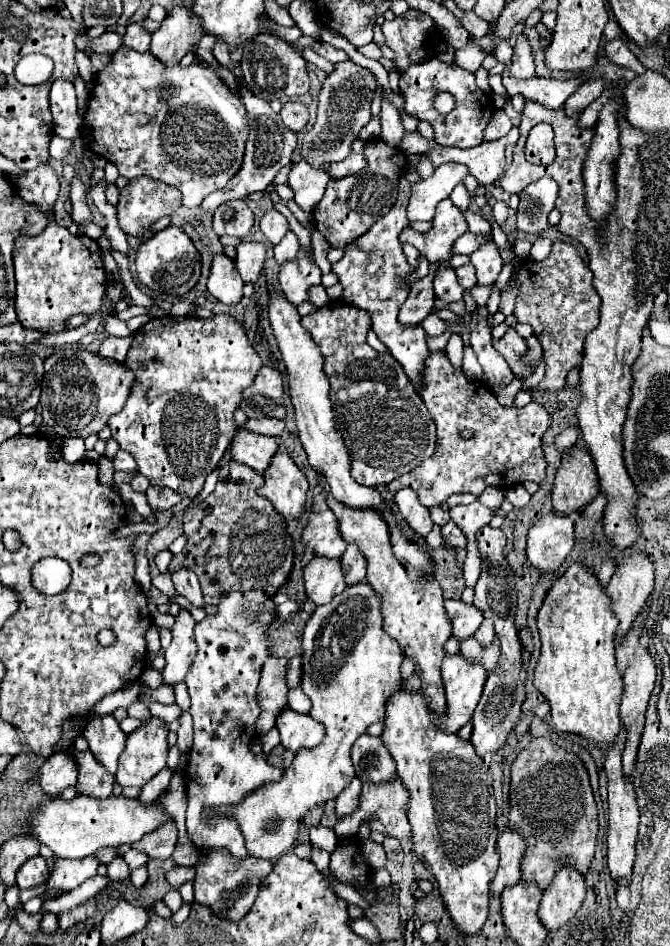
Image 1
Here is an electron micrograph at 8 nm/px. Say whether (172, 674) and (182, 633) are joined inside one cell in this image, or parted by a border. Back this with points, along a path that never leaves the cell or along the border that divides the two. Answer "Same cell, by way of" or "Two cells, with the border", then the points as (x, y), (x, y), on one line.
Same cell, by way of (182, 654)

